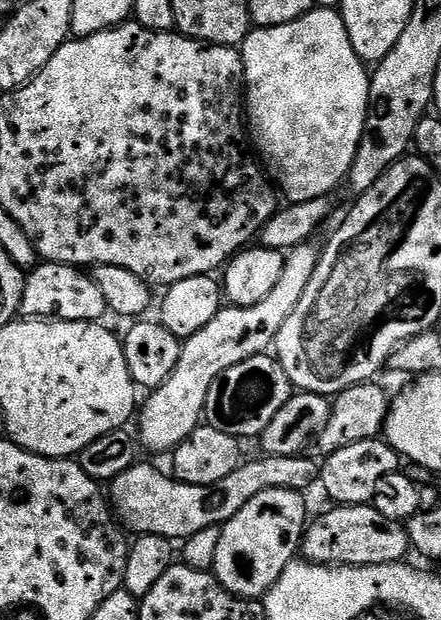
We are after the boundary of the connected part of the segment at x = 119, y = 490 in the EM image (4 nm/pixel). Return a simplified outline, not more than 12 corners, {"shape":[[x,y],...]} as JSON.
{"shape":[[308,456],[242,462],[213,485],[136,463],[109,499],[128,532],[184,541],[263,490],[322,480]]}

